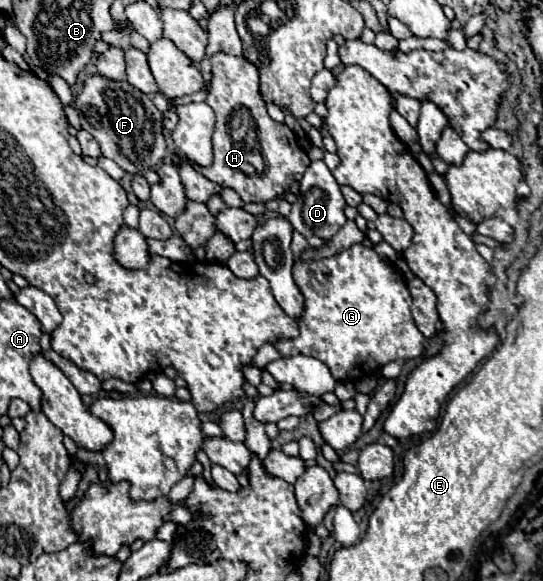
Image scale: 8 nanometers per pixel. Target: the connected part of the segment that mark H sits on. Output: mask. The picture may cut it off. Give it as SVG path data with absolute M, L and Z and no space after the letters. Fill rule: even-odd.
M218 52L212 62L212 90L206 96L206 104L216 114L216 130L212 136L214 162L208 168L192 164L208 180L234 188L244 202L268 202L276 194L282 194L294 180L300 180L306 172L310 158L300 148L296 134L286 124L274 122L258 92L258 70L242 56L230 56ZM236 114L238 136L232 136L232 118Z

